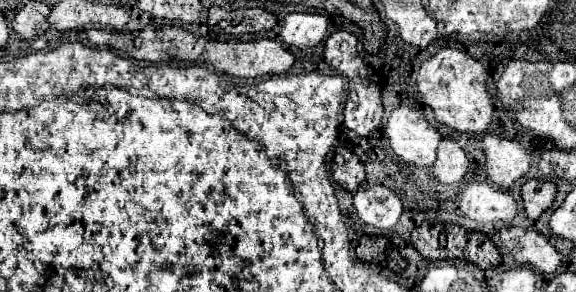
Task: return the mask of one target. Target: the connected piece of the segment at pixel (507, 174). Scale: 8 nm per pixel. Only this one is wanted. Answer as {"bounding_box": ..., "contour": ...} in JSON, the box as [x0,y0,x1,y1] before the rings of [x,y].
{"bounding_box":[483,135,531,187],"contour":[[[487,135],[483,151],[487,157],[487,175],[499,187],[511,187],[531,169],[531,155],[517,141]]]}

